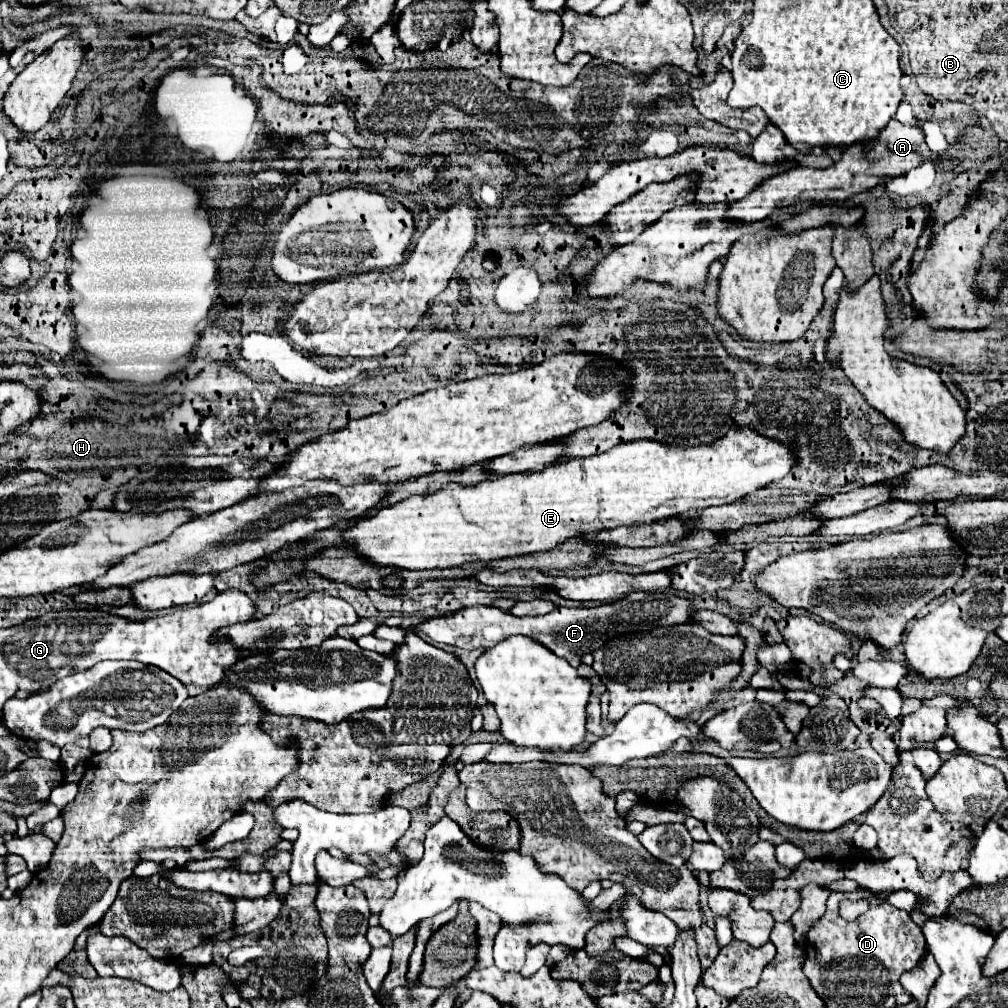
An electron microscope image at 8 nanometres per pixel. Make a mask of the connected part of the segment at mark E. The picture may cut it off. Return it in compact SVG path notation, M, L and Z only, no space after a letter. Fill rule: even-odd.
M733 426L729 430L729 434L725 438L721 438L719 442L705 446L677 446L677 444L663 444L663 442L653 442L653 440L637 440L637 442L627 442L627 444L619 444L615 448L611 448L609 452L597 454L597 456L589 456L589 458L575 458L563 464L551 464L541 472L531 472L531 474L509 474L509 476L499 476L499 478L491 478L485 482L479 482L475 486L461 486L461 484L447 484L443 490L439 490L437 494L431 496L413 496L405 502L393 504L389 508L379 510L375 516L371 518L363 518L361 522L357 522L353 528L343 530L343 538L345 542L351 542L353 548L363 554L365 558L369 558L369 562L373 564L381 564L381 566L399 566L399 568L409 568L409 570L425 570L425 568L453 568L453 566L463 566L467 562L491 562L491 560L499 560L499 558L509 558L509 556L521 556L521 554L529 554L529 552L539 552L539 550L551 550L563 542L567 542L573 536L581 536L587 532L599 532L599 530L609 530L609 528L617 528L617 526L631 526L631 524L651 524L687 510L701 510L701 508L709 508L709 506L721 506L721 504L729 504L729 502L737 502L741 500L747 492L755 492L759 488L765 488L767 484L783 478L787 472L791 472L791 466L795 466L795 454L787 444L781 444L777 440L769 440L759 436L755 430L741 430L739 426Z

